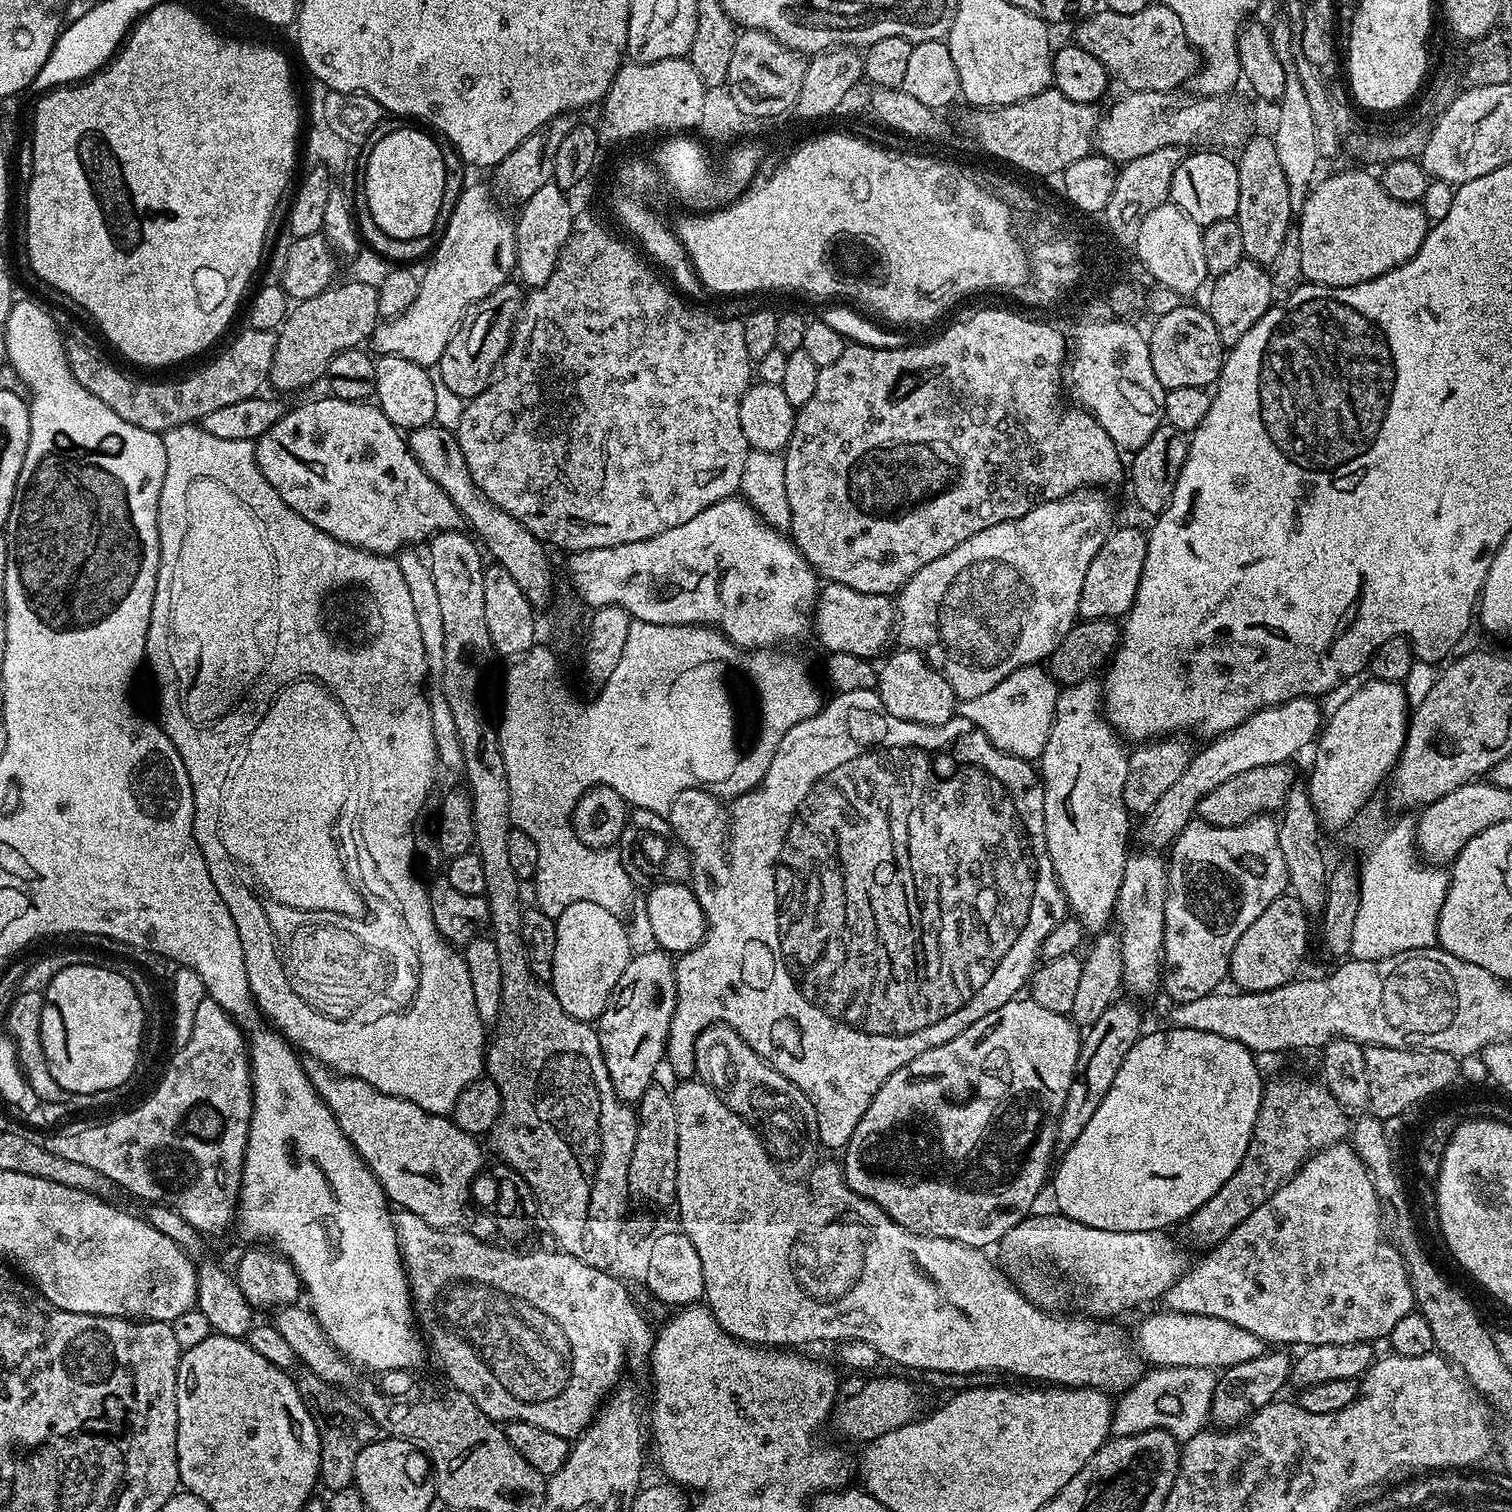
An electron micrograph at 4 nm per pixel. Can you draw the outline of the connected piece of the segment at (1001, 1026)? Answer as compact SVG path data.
M1017 998L998 1006L998 1010L986 1014L986 1018L978 1018L974 1026L966 1026L966 1030L950 1038L950 1042L942 1042L942 1046L934 1046L918 1054L918 1058L894 1070L894 1074L890 1074L890 1078L882 1082L866 1114L862 1114L862 1122L858 1122L856 1133L849 1138L843 1149L842 1175L850 1190L877 1204L890 1219L906 1226L906 1230L911 1232L923 1236L950 1238L971 1248L987 1249L988 1244L999 1245L1006 1233L1014 1226L1018 1226L1018 1222L1025 1220L1035 1209L1032 1207L1035 1206L1036 1199L1044 1188L1044 1182L1047 1178L1049 1181L1050 1169L1053 1167L1052 1148L1057 1147L1058 1118L1062 1114L1062 1106L1066 1106L1066 1096L1070 1094L1070 1082L1076 1076L1081 1043L1081 1029L1065 1013L1046 1010L1046 1006L1038 1006L1038 1002L1030 998L1024 1000Z

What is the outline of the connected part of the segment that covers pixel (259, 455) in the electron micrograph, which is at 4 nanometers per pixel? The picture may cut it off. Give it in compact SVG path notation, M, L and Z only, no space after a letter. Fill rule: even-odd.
M327 399L312 400L309 404L294 409L293 412L292 409L285 411L284 417L278 422L274 422L274 426L270 426L270 430L266 430L266 434L262 434L260 439L255 441L256 461L266 478L266 482L270 482L270 486L274 486L274 490L278 490L282 502L286 502L286 506L290 506L290 510L302 514L302 518L306 518L306 522L318 526L318 530L330 534L330 538L348 544L352 548L360 548L363 552L375 552L377 556L392 556L396 554L399 548L404 548L407 544L416 544L419 540L424 542L437 536L439 532L451 532L461 527L462 517L460 511L454 506L454 502L416 461L414 454L408 448L408 441L402 435L401 429L395 428L386 418L386 414L380 411L375 403Z

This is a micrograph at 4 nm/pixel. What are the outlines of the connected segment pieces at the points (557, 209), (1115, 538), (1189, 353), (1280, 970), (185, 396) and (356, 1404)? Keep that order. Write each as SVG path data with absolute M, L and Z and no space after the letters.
M555 182L542 186L542 190L534 190L530 198L523 201L520 217L515 217L516 225L516 263L515 271L520 271L522 279L528 283L529 289L540 288L550 278L556 268L561 250L572 233L574 211L567 200L565 189L559 188Z
M1120 528L1115 532L1116 529L1105 539L1086 570L1078 611L1081 621L1123 617L1136 597L1138 582L1142 578L1148 538L1143 531L1140 533L1136 528Z
M1181 306L1161 315L1147 333L1150 350L1150 366L1154 366L1154 378L1162 382L1165 390L1194 386L1207 389L1220 378L1220 367L1224 365L1226 346L1220 341L1214 322L1203 307Z
M1295 894L1274 898L1258 919L1238 938L1238 946L1232 951L1230 980L1237 989L1245 992L1265 992L1297 979L1300 963L1308 952L1309 913Z
M245 327L243 331L229 342L228 349L217 360L210 361L205 368L173 384L136 384L134 377L99 360L84 344L68 348L68 365L77 382L86 386L94 398L102 398L102 402L106 402L118 418L126 418L126 422L142 426L142 430L163 434L183 424L203 421L206 414L214 414L214 410L221 406L248 400L263 389L260 387L265 387L270 362L274 358L276 332L259 332L250 327Z
M304 1370L301 1373L301 1376L295 1377L296 1387L314 1418L320 1439L319 1483L323 1487L325 1484L329 1493L351 1488L356 1478L354 1466L358 1462L358 1454L362 1454L366 1445L377 1439L378 1425L367 1407L357 1397L356 1401L354 1397L347 1396L343 1387L326 1382L313 1372Z

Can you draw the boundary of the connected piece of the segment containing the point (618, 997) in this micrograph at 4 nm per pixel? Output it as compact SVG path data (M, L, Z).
M651 950L652 952L637 951L633 955L632 960L626 966L626 970L622 974L620 983L608 1004L604 1008L604 1013L600 1016L598 1021L598 1035L600 1037L600 1045L602 1046L602 1058L606 1062L606 1070L610 1074L610 1082L614 1086L616 1096L623 1100L625 1104L632 1106L635 1105L642 1098L642 1094L646 1094L648 1088L653 1087L654 1080L652 1075L659 1070L660 1064L665 1063L666 1053L668 1051L668 1031L670 1030L670 1022L674 1018L674 1010L676 1009L676 966L673 957L663 950Z

